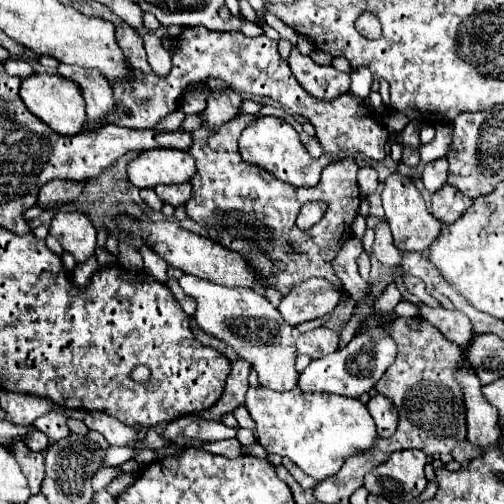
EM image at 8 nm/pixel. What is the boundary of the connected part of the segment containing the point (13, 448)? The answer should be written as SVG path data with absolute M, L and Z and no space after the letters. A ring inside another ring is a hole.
M14 440L14 444L10 444L8 450L18 460L32 494L38 494L40 486L42 486L42 480L44 480L44 456L42 456L42 452L32 452L24 444L24 440Z

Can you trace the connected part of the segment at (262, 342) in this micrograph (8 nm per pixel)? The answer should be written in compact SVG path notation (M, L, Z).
M184 274L180 278L182 290L196 300L196 324L200 330L216 336L226 346L234 348L236 354L250 362L260 378L260 384L272 390L292 390L298 380L298 372L294 370L296 348L292 326L288 326L280 312L256 290L244 288L226 288L214 284L212 280L198 280L198 276Z

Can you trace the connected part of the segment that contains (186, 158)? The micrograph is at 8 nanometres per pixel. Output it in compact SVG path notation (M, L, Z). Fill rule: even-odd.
M156 148L142 152L128 166L128 178L138 188L156 188L158 184L184 184L194 178L194 158L184 150Z

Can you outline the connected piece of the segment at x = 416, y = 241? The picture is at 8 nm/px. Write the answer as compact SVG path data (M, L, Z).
M390 174L386 178L384 190L382 190L382 206L386 212L386 220L392 228L394 244L402 252L424 252L434 242L434 238L440 234L442 224L434 220L434 216L426 210L420 190L414 186L414 182L408 176Z

